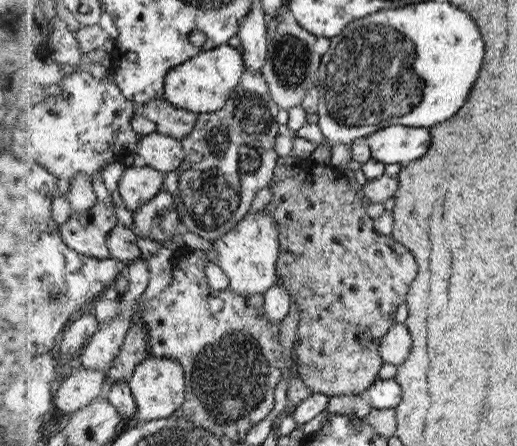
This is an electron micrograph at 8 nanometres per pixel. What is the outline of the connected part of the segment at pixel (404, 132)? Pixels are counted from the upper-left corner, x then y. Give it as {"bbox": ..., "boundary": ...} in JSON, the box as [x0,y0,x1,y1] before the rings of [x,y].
{"bbox":[366,125,433,165],"boundary":[[[404,125],[381,129],[366,137],[371,157],[385,165],[409,164],[430,151],[433,134],[430,128],[412,128]]]}

